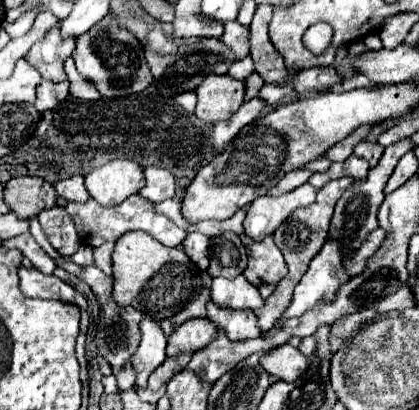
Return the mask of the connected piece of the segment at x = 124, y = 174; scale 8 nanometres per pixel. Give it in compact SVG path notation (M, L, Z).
M114 159L90 171L84 179L92 199L104 207L114 207L142 189L144 171L136 161Z

